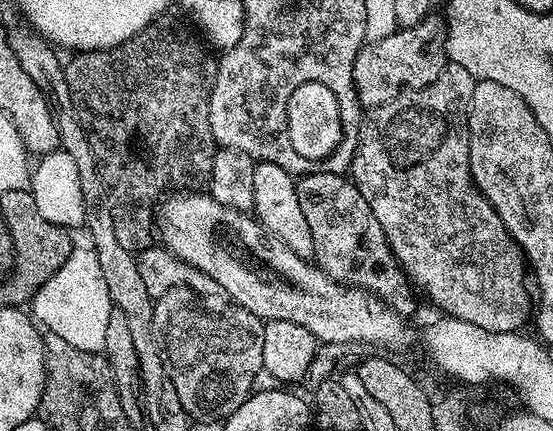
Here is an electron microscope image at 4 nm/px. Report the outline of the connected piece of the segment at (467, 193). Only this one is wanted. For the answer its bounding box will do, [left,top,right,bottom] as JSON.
[350,64,534,334]

